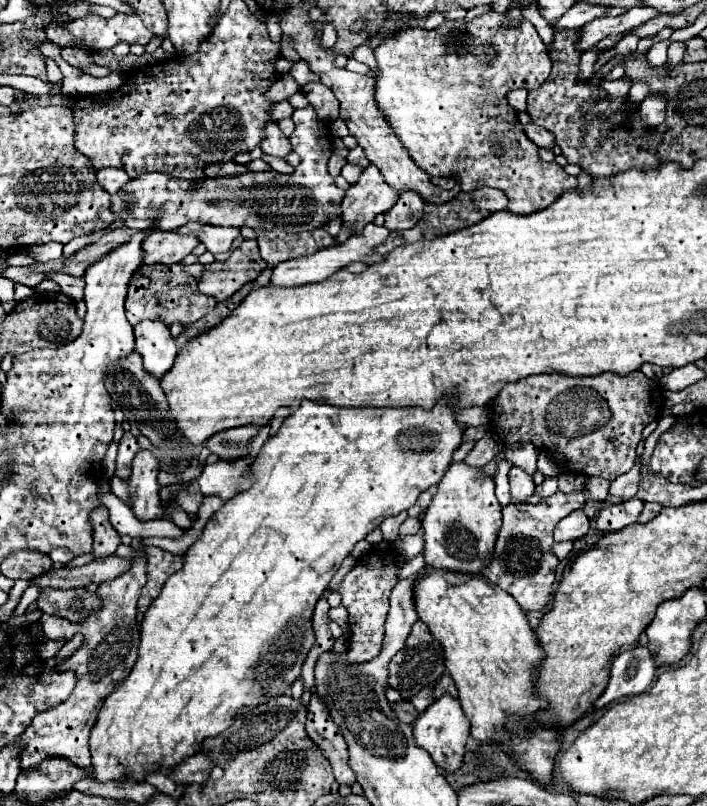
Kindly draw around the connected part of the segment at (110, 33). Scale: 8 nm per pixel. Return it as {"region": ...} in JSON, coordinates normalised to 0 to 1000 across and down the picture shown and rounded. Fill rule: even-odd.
{"region":[[[167,16],[157,24],[140,20],[123,20],[117,25],[106,25],[92,30],[98,40],[117,47],[123,62],[140,65],[165,57],[168,52],[182,55],[208,55],[216,42],[202,32],[202,27],[192,17]]]}

